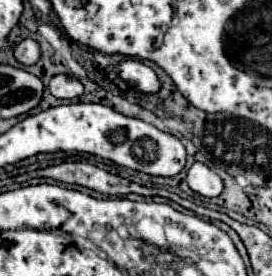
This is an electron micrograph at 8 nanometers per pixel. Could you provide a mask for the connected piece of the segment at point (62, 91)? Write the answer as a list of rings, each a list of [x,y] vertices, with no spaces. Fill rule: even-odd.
[[[55,75],[49,83],[49,91],[57,99],[75,99],[83,93],[83,83],[71,75]]]

